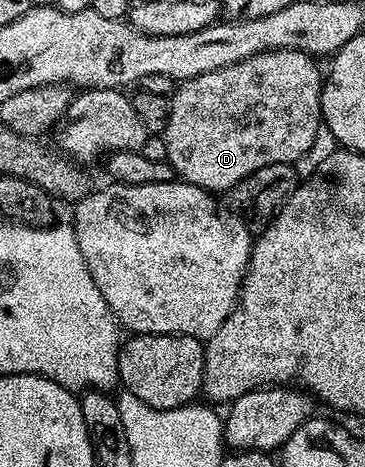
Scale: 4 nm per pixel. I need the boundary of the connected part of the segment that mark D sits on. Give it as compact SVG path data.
M265 50L256 56L248 56L248 60L240 60L236 64L228 64L224 68L218 68L216 72L204 72L195 78L187 78L175 89L170 98L170 116L166 125L166 161L170 163L183 182L191 182L200 188L211 192L230 192L234 186L240 184L245 177L252 176L254 172L272 164L297 163L298 159L312 148L312 140L316 140L316 132L323 129L322 120L322 83L323 71L318 71L318 66L311 55L302 50Z

